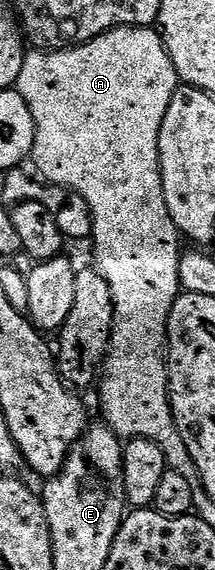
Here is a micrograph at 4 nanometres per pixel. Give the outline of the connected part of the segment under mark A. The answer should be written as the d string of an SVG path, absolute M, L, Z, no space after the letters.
M119 26L116 30L107 30L98 34L93 40L68 45L66 48L52 48L48 51L35 50L28 53L23 59L23 67L19 73L17 89L20 96L25 100L29 112L33 116L35 125L35 139L31 149L30 161L35 162L39 169L40 179L48 178L52 187L62 188L72 195L78 195L87 206L91 214L91 235L90 244L95 245L95 262L100 274L111 287L111 301L113 303L113 321L109 331L109 349L105 355L105 373L98 379L99 406L103 409L102 421L111 428L120 439L130 440L133 438L147 438L156 442L167 457L167 464L170 469L176 470L186 478L196 477L195 465L185 448L185 442L175 427L175 421L171 415L171 401L167 399L167 364L165 361L165 347L167 344L167 316L171 311L171 305L181 293L178 266L181 255L180 235L171 224L171 217L167 215L165 198L161 188L161 176L159 175L159 133L161 132L161 120L165 120L165 112L169 106L169 100L173 92L179 89L181 83L179 74L173 68L173 64L167 55L167 49L163 47L163 39L159 37L159 31L155 28L145 26Z

